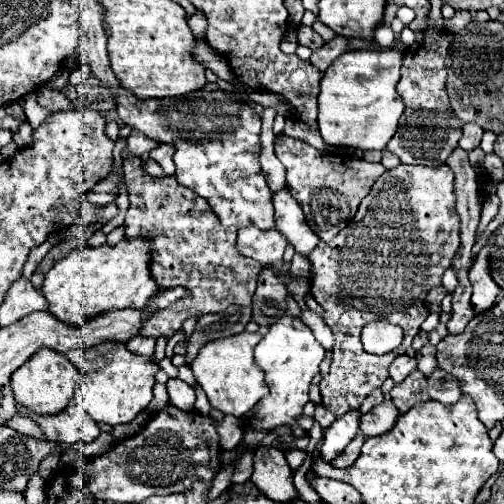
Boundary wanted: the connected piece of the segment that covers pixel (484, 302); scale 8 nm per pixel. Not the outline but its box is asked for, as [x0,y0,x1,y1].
[469,236,501,314]

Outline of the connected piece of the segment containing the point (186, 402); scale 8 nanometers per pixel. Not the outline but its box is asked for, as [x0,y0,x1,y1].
[167,378,195,410]

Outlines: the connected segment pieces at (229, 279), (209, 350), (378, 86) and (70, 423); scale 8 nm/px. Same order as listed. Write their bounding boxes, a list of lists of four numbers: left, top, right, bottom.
[[123,156,287,340],[191,332,269,416],[317,50,405,150],[19,406,101,446]]

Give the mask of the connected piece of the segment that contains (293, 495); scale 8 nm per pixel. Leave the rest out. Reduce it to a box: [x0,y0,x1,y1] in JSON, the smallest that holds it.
[253,448,299,502]

